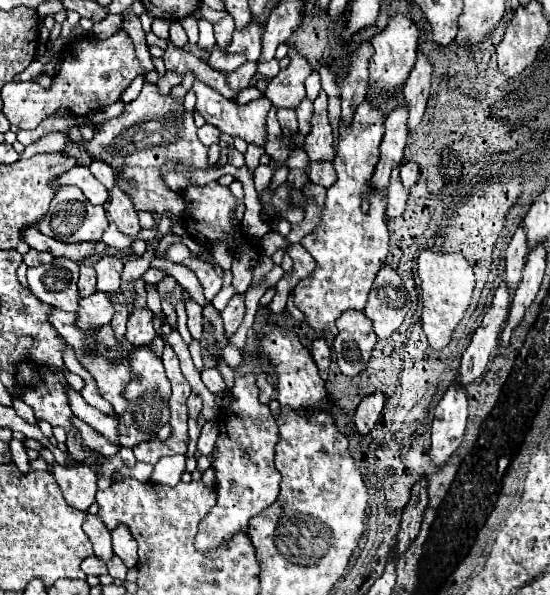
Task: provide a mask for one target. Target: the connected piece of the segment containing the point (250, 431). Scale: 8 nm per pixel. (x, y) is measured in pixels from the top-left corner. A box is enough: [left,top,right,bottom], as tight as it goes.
[194,373,280,553]

